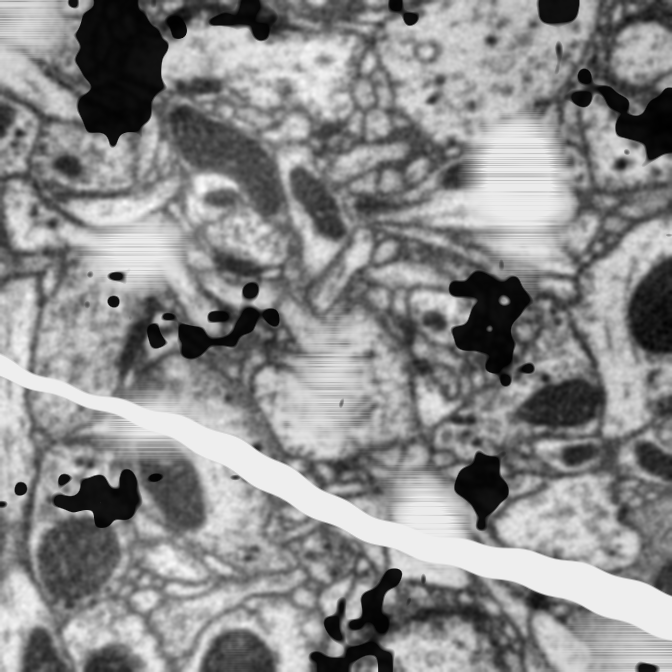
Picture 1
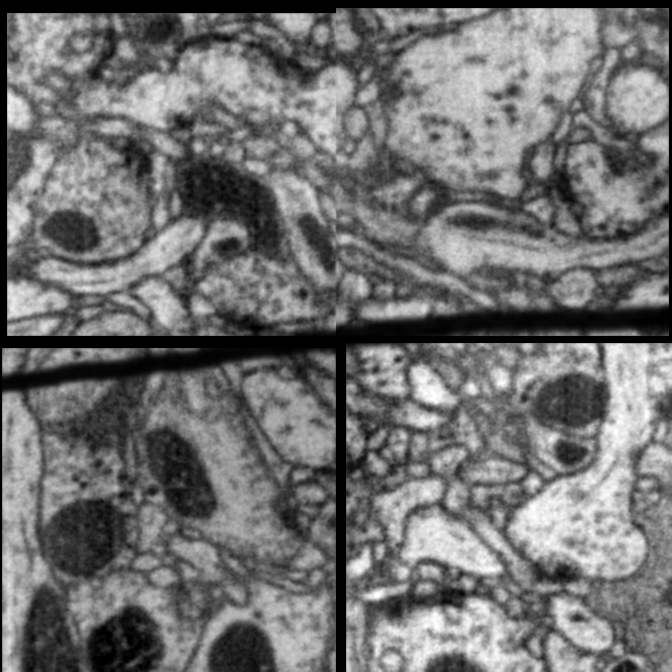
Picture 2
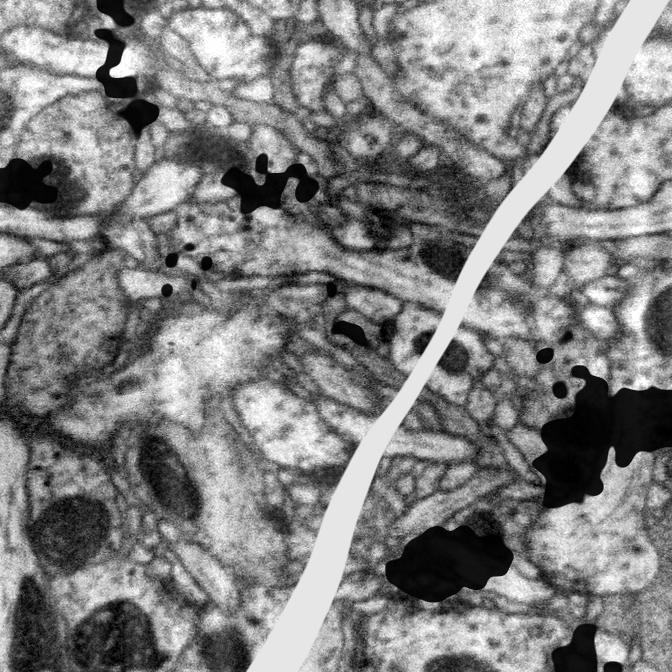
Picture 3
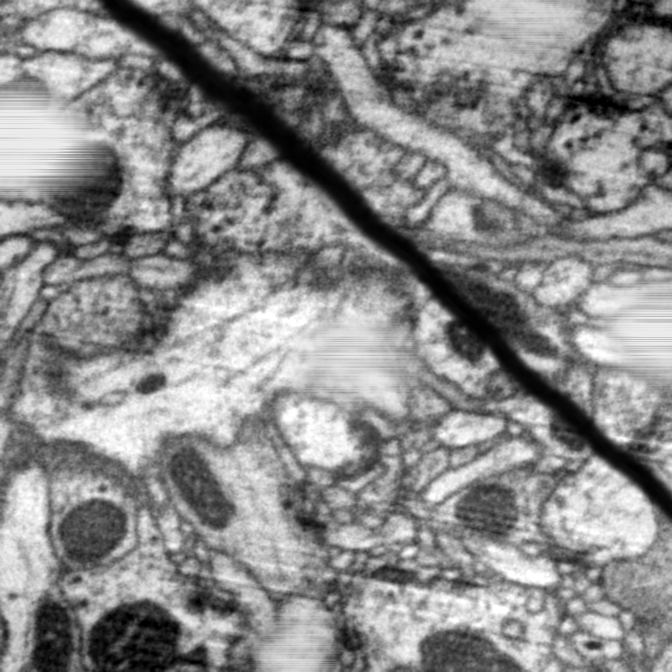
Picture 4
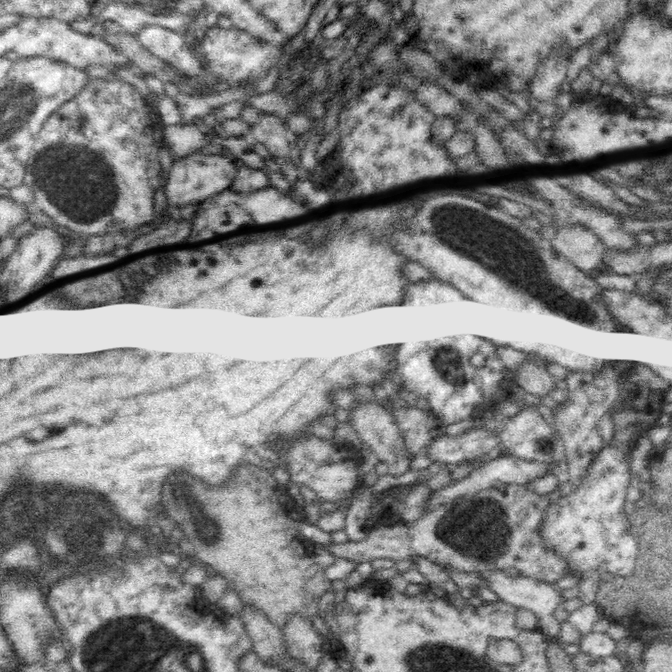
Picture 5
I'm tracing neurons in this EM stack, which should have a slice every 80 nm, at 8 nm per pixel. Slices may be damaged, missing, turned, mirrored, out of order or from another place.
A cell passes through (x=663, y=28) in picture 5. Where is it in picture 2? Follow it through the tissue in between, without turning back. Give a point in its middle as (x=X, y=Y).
(x=637, y=98)

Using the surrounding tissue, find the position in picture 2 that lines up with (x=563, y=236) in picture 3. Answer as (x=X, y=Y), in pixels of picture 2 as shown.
(x=552, y=265)

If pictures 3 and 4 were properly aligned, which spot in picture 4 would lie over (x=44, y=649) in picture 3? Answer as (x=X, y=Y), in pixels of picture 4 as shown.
(x=60, y=652)

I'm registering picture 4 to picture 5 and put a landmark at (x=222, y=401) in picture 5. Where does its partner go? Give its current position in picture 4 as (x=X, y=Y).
(x=235, y=371)

